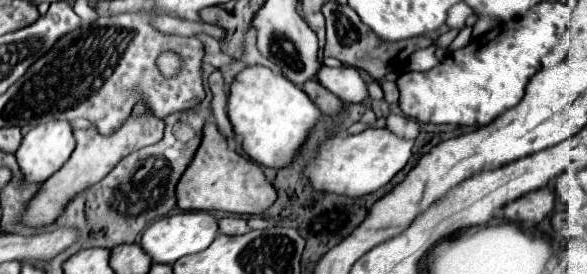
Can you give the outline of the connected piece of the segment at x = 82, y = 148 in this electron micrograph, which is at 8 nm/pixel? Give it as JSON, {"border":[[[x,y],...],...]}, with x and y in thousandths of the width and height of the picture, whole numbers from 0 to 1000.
{"border":[[[220,423],[216,445],[210,453],[210,467],[203,467],[196,489],[189,496],[172,496],[162,467],[152,474],[131,474],[128,504],[131,504],[131,533],[121,562],[121,577],[107,599],[107,613],[101,613],[83,657],[73,664],[66,708],[49,737],[49,759],[43,774],[43,818],[56,818],[56,825],[77,825],[87,818],[107,766],[107,752],[138,693],[165,672],[172,650],[179,650],[186,635],[186,620],[216,562],[244,540],[244,533],[257,533],[264,518],[271,518],[278,504],[278,474],[281,474],[281,445],[264,431],[264,423]]]}

